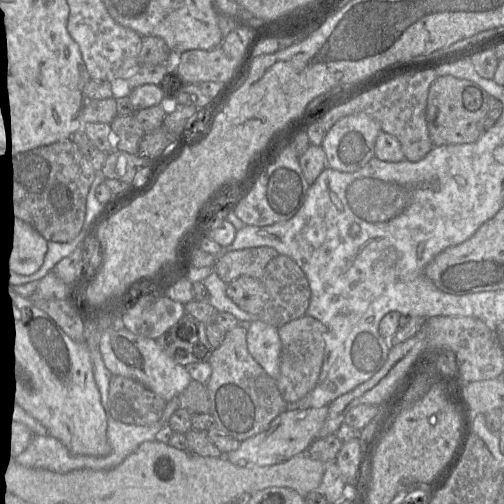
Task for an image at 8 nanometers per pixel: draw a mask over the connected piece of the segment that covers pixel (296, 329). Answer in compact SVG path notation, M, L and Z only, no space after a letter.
M304 315L281 326L278 332L282 350L277 387L287 403L296 402L306 396L317 384L324 360L327 327L318 319Z

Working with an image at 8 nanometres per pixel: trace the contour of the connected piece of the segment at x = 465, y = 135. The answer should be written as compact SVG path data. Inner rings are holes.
M451 75L438 76L429 88L426 121L434 146L473 143L483 134L489 94L476 83Z

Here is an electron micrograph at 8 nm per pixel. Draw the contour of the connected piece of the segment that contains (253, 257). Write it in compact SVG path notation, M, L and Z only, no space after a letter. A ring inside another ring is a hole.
M266 246L230 251L223 256L215 256L215 271L221 280L227 284L241 276L261 279L268 263L278 255L279 253L276 249Z

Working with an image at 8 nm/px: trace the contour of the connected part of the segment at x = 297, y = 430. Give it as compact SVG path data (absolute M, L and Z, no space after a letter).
M328 406L286 410L270 423L267 430L242 441L237 450L228 452L225 457L239 467L269 466L287 461L299 453L306 452L318 438L318 433L325 423L328 411Z

